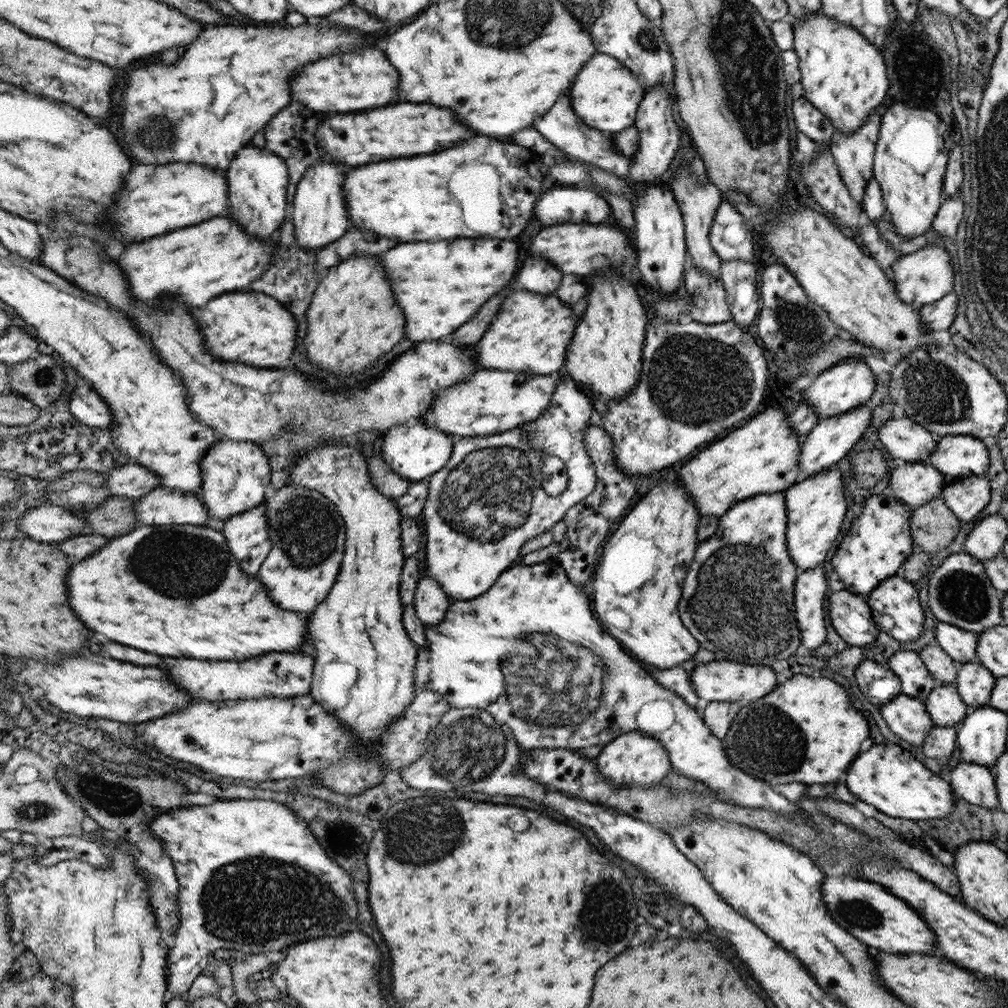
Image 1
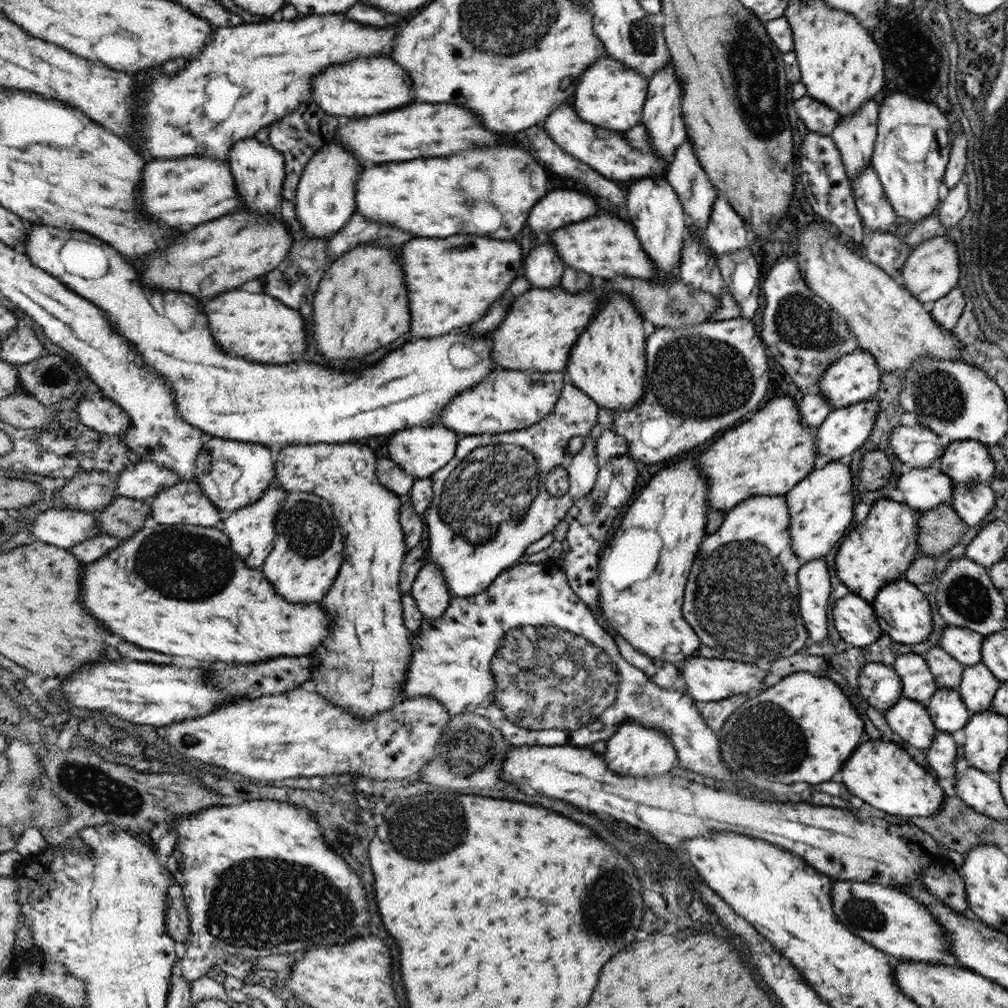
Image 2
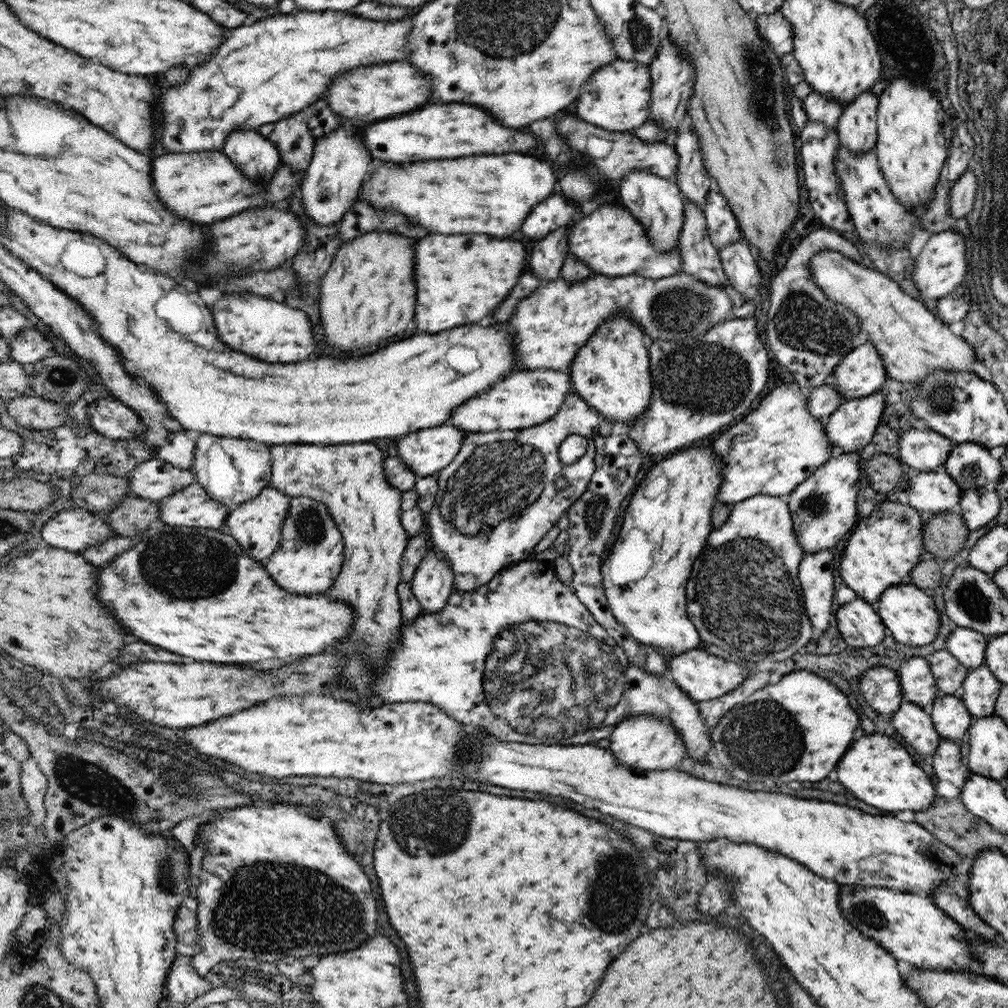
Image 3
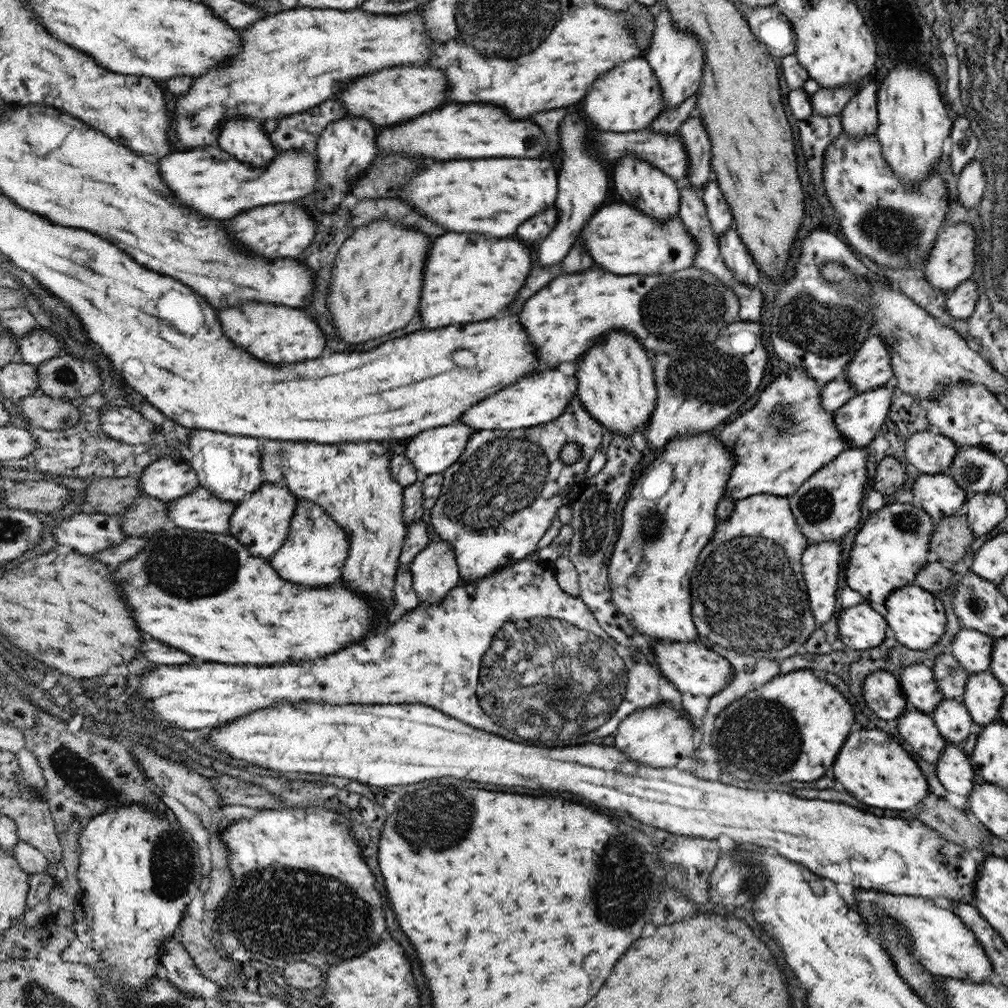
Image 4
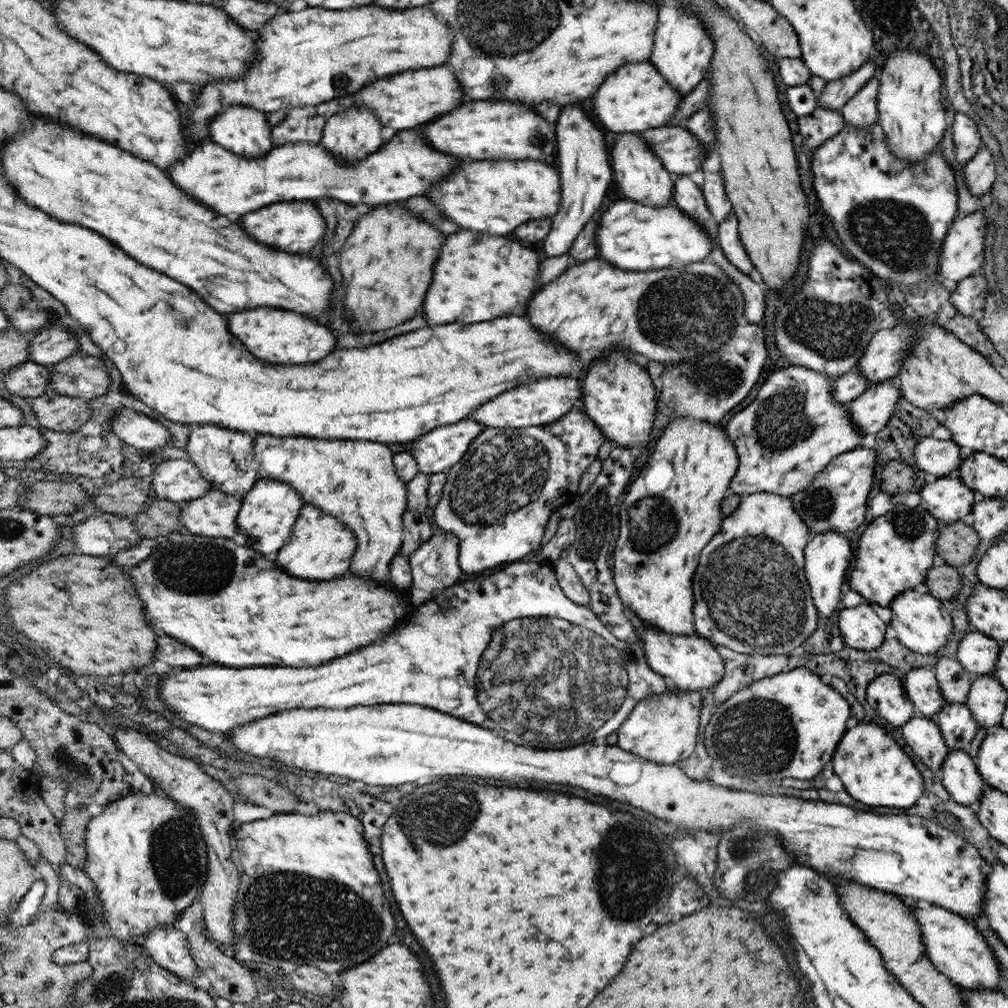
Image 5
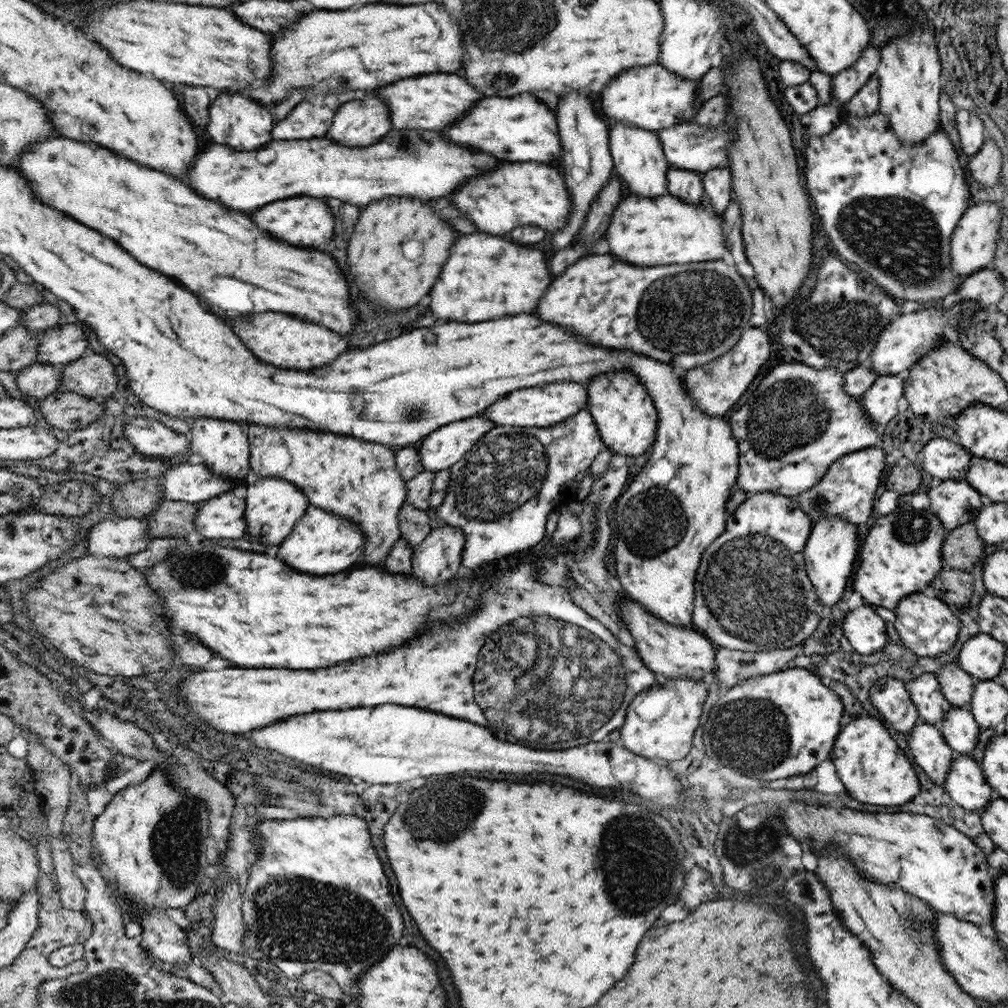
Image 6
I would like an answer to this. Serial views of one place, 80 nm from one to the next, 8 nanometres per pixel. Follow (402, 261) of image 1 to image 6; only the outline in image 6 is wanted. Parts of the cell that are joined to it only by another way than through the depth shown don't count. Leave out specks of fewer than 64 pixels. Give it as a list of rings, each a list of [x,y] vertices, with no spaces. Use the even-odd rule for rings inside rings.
[[[468,234],[458,238],[442,280],[434,284],[430,310],[448,322],[486,322],[502,316],[534,312],[548,288],[548,264],[540,250],[524,248],[490,234]]]

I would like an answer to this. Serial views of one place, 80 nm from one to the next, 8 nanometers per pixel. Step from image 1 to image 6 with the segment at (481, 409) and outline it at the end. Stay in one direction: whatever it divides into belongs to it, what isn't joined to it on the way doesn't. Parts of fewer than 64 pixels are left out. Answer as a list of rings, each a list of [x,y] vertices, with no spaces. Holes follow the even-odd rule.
[[[562,381],[560,384],[521,388],[518,392],[510,392],[510,396],[504,396],[498,404],[492,404],[482,416],[494,421],[495,426],[546,428],[587,409],[588,400],[589,391],[585,384],[576,384],[576,381]]]

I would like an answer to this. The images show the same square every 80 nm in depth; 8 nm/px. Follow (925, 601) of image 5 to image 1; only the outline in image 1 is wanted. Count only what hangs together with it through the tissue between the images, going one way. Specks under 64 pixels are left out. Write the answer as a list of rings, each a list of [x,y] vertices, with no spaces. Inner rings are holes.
[[[898,574],[884,580],[866,598],[872,609],[874,620],[880,632],[888,633],[893,639],[902,643],[918,640],[926,631],[924,628],[924,610],[920,605],[920,598],[912,583],[904,578],[898,578]]]

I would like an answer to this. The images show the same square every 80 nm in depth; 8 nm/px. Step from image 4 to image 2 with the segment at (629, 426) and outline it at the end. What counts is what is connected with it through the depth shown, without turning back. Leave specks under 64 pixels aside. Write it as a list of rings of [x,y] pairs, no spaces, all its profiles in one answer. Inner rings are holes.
[[[613,290],[613,292],[607,292],[602,298],[603,304],[599,306],[593,322],[574,345],[565,372],[570,374],[570,383],[593,397],[593,400],[602,405],[602,409],[609,409],[612,412],[628,411],[637,407],[641,403],[641,397],[645,395],[647,357],[644,356],[644,344],[646,344],[644,322],[642,322],[640,309],[633,304],[632,296],[628,293]]]

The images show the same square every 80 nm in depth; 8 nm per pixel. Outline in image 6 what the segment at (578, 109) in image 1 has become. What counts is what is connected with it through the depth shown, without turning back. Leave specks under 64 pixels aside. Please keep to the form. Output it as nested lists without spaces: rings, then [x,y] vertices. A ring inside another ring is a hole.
[[[660,64],[629,68],[622,71],[620,75],[617,75],[606,85],[606,88],[602,89],[600,104],[602,104],[603,115],[606,115],[611,123],[628,123],[651,131],[675,127],[684,122],[692,122],[700,107],[702,107],[697,102],[699,81],[683,79]]]

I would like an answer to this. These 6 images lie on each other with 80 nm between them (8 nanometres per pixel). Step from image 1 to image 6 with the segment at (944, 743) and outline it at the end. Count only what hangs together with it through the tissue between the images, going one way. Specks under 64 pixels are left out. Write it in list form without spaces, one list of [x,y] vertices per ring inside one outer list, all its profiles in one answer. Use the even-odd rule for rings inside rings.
[[[966,754],[955,755],[943,787],[952,802],[966,810],[981,812],[995,798],[995,792],[988,784],[980,763]]]

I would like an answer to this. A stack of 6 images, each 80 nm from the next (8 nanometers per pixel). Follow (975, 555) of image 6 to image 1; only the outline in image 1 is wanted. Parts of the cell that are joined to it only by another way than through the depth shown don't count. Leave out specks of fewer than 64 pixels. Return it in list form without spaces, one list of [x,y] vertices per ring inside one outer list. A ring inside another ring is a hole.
[[[940,496],[928,504],[913,508],[911,532],[919,550],[927,553],[940,552],[952,544],[962,523]]]

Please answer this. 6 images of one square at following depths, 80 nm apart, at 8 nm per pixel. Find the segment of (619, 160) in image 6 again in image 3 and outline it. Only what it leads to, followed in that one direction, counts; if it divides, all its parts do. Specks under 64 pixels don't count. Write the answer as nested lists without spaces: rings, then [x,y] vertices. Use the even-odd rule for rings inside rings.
[[[638,169],[625,174],[620,180],[620,198],[634,217],[647,230],[647,235],[657,249],[668,252],[679,242],[682,225],[685,223],[685,199],[678,184],[671,178]]]

